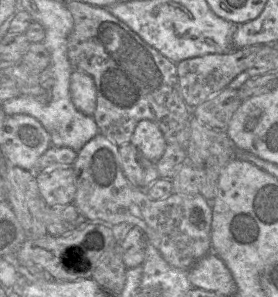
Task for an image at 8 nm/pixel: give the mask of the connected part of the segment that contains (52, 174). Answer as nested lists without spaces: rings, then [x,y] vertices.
[[[52,165],[36,173],[39,192],[49,207],[72,204],[76,194],[72,165]]]

